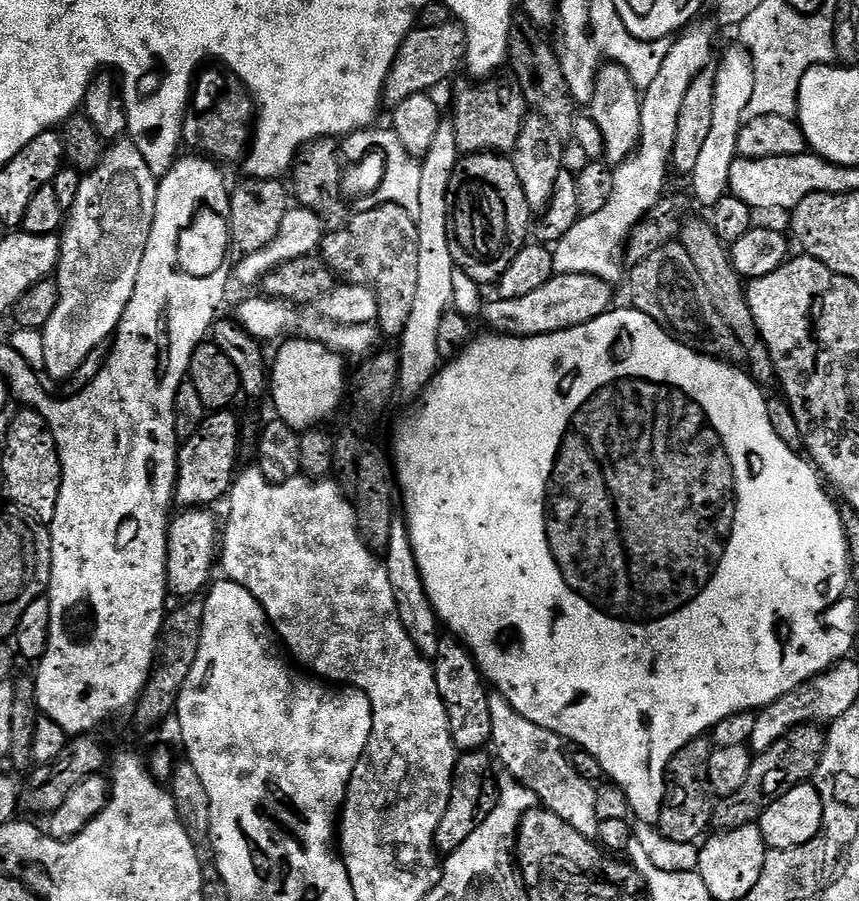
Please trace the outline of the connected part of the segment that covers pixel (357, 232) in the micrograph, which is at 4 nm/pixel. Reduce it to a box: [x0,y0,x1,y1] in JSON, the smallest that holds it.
[322,204,418,338]

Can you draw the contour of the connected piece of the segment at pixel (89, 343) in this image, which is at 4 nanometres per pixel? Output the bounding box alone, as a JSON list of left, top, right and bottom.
[42,138,158,381]

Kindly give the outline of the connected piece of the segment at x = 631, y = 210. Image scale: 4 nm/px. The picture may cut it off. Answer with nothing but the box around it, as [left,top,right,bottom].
[551,23,712,285]

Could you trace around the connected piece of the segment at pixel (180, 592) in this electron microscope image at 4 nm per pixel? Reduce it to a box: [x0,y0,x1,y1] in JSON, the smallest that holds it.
[166,507,221,598]

